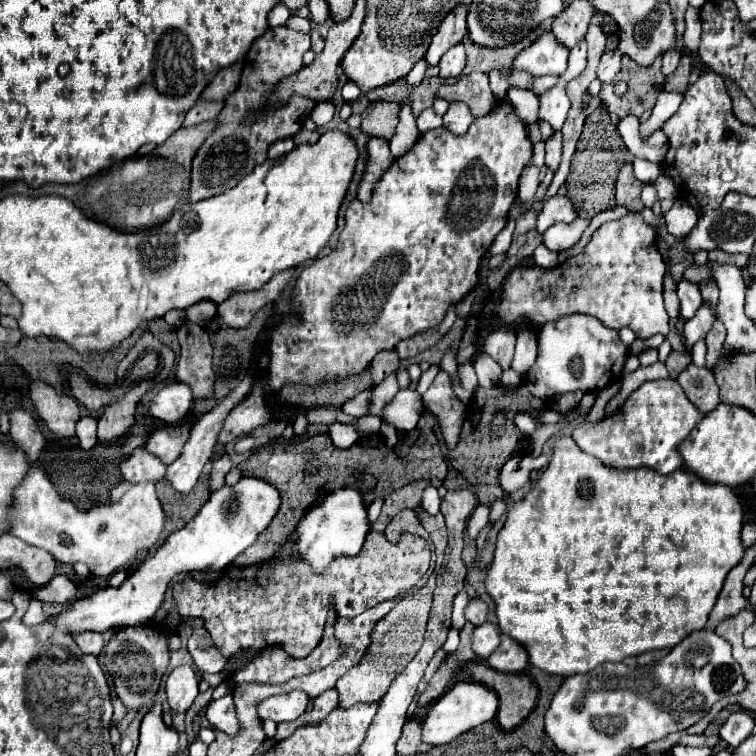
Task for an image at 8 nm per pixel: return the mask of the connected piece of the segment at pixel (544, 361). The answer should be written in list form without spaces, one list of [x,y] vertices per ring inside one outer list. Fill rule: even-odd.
[[[568,315],[538,329],[538,357],[526,373],[526,387],[542,401],[550,401],[556,393],[602,389],[616,377],[614,367],[624,367],[626,357],[628,347],[620,341],[618,331],[610,331],[590,315]]]

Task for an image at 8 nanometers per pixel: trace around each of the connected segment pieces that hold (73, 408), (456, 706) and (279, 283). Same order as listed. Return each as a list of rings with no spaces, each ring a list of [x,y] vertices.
[[[42,381],[32,383],[30,397],[40,419],[56,437],[62,439],[74,437],[74,425],[80,419],[80,407],[74,397],[58,395],[50,385]]]
[[[458,681],[428,711],[428,715],[422,723],[422,741],[428,745],[434,745],[434,747],[446,745],[446,743],[454,741],[458,735],[462,735],[474,727],[480,727],[486,721],[492,721],[496,717],[496,711],[498,711],[498,697],[494,695],[494,691],[490,691],[488,687],[484,687],[480,683]]]
[[[296,269],[282,271],[282,275],[274,275],[262,291],[248,291],[248,293],[238,293],[226,299],[226,303],[218,305],[218,317],[232,329],[244,329],[252,321],[252,317],[266,305],[274,303],[280,295],[280,291],[286,287],[286,283],[292,279]]]

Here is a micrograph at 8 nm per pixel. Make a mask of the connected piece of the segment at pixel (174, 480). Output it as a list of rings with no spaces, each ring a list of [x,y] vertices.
[[[252,373],[246,375],[244,381],[240,381],[238,389],[234,389],[218,407],[214,407],[210,413],[202,415],[202,417],[198,419],[198,423],[192,425],[190,437],[188,437],[188,441],[186,441],[186,445],[184,445],[180,457],[178,457],[172,465],[168,465],[168,469],[166,469],[166,481],[170,483],[170,487],[172,487],[176,493],[190,493],[190,491],[192,491],[192,487],[196,485],[196,481],[198,481],[198,477],[200,477],[200,471],[202,471],[204,463],[212,457],[218,431],[222,429],[222,419],[230,413],[232,407],[236,407],[236,405],[246,397],[246,393],[250,391],[250,387],[252,387]]]

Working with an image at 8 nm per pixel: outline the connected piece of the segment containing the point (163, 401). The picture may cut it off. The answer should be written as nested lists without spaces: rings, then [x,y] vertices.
[[[168,383],[152,401],[150,405],[150,413],[152,417],[174,425],[174,423],[182,423],[188,419],[188,415],[192,413],[192,389],[186,387],[184,383]]]

